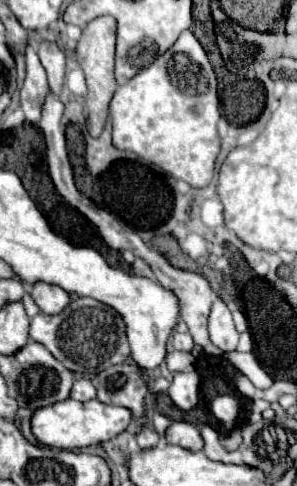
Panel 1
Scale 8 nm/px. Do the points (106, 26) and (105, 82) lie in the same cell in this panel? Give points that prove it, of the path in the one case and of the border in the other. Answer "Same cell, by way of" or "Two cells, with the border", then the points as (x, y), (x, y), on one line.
Same cell, by way of (103, 55)

